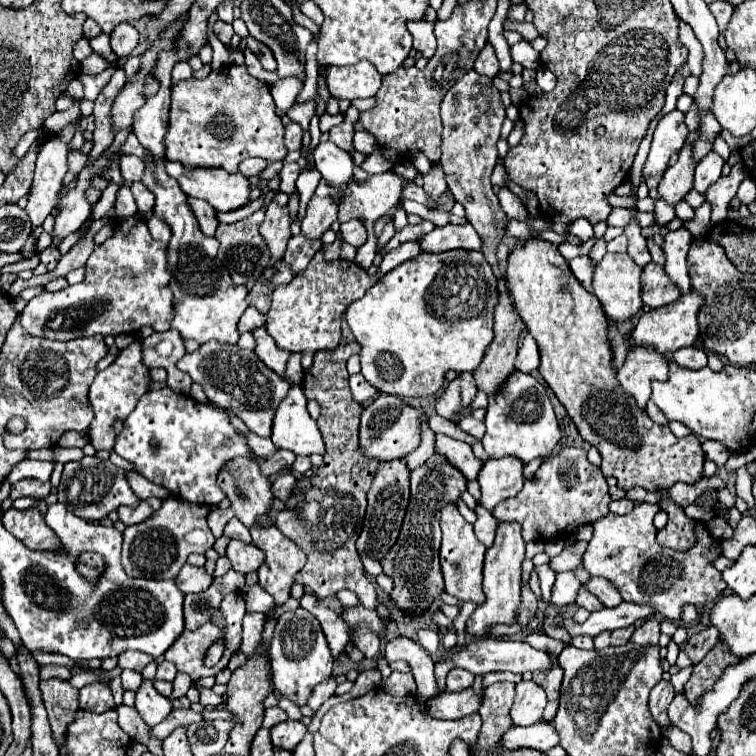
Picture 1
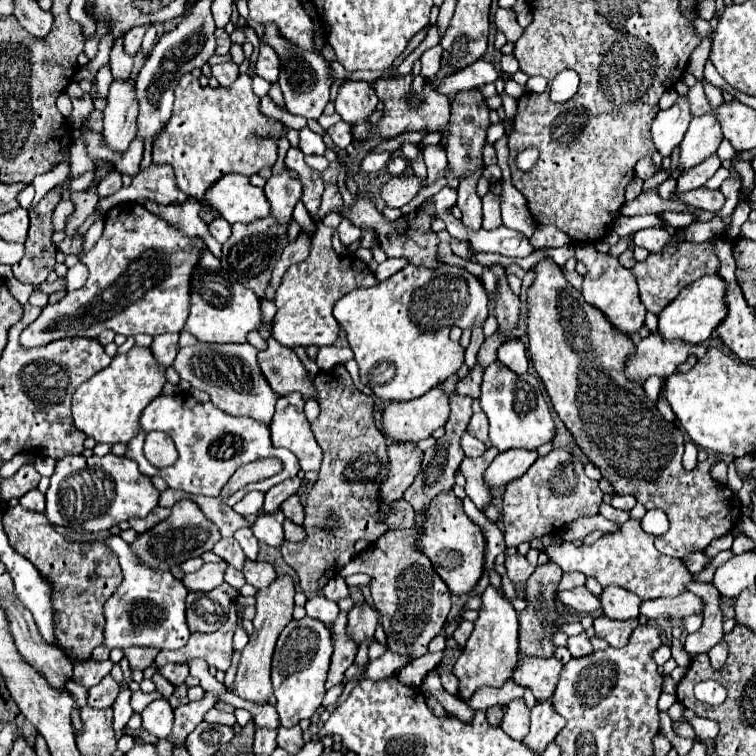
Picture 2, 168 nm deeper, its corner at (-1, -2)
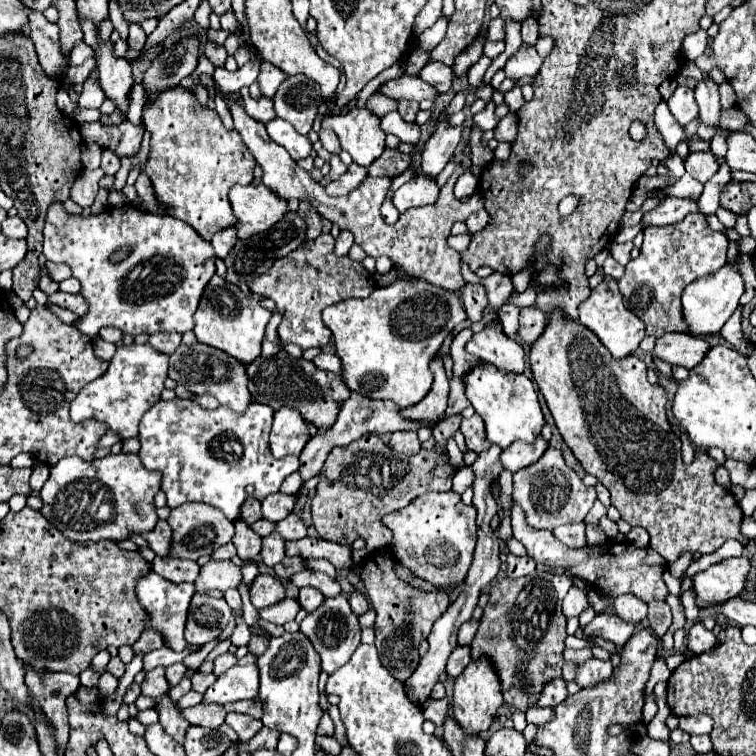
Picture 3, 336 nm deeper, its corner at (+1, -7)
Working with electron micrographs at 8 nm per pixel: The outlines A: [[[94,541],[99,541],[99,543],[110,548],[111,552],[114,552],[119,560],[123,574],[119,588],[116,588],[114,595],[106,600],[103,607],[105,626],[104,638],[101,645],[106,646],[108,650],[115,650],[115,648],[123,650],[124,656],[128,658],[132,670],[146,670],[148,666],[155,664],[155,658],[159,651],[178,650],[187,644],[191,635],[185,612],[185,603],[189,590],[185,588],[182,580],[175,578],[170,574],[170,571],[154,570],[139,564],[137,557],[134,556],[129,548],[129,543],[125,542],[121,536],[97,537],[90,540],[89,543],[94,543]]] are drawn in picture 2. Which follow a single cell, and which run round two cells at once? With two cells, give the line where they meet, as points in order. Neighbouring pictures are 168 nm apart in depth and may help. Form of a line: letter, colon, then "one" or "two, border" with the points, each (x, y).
A: two, border (123, 650), (126, 647), (140, 646), (154, 647), (158, 651)

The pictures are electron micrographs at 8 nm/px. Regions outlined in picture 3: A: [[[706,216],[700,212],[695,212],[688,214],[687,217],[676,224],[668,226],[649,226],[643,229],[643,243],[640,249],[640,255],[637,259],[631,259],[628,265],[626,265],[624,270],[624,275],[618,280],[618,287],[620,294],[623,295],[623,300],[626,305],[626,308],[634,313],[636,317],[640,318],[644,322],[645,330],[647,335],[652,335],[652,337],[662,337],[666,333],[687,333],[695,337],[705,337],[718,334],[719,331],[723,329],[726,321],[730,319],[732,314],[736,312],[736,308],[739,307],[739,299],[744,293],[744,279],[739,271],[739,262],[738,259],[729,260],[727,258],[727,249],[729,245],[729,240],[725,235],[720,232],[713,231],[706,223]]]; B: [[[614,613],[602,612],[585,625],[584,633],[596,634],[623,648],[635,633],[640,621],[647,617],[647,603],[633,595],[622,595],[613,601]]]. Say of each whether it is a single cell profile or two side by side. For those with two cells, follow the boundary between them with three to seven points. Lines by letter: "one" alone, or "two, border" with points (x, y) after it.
A: two, border (728, 259), (712, 273), (693, 280), (681, 293), (682, 316), (689, 331)
B: two, border (615, 615), (626, 621), (636, 626)

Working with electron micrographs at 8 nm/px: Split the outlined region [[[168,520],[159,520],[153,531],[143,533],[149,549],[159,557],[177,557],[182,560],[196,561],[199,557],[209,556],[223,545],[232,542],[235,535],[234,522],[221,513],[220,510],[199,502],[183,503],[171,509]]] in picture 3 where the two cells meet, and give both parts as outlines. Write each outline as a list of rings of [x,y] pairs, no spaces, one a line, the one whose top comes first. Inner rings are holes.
[[[199,502],[183,503],[179,507],[171,509],[168,524],[172,528],[172,543],[170,556],[182,560],[196,561],[199,557],[209,556],[223,545],[232,542],[235,535],[234,522],[221,513],[220,510]]]
[[[159,520],[153,531],[143,533],[144,539],[149,545],[149,549],[159,557],[170,557],[170,546],[172,543],[173,531],[168,520]]]

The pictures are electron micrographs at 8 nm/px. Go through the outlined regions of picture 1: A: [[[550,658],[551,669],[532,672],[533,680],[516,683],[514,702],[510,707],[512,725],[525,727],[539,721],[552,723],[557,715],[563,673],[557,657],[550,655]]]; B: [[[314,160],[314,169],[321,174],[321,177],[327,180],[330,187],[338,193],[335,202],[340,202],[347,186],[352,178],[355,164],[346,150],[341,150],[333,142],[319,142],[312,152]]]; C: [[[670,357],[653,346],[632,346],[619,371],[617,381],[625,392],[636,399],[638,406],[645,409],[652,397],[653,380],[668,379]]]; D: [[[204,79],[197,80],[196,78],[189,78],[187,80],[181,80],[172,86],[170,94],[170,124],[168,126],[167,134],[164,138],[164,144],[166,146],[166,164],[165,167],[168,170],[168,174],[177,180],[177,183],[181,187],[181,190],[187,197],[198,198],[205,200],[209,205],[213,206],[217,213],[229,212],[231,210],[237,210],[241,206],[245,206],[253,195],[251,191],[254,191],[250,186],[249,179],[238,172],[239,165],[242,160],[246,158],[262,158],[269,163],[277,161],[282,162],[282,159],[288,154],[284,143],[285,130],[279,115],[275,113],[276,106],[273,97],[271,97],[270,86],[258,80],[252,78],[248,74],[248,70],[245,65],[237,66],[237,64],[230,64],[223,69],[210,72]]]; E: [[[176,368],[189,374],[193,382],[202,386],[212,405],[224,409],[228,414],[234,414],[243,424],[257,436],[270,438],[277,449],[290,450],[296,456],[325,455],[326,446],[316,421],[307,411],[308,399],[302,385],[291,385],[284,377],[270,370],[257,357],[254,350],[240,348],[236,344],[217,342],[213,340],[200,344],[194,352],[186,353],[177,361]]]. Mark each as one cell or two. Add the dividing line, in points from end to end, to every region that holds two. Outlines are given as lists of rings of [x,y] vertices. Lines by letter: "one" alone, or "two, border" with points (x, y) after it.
A: two, border (532, 681), (540, 687), (546, 697), (541, 720)
B: one
C: one
D: two, border (167, 160), (176, 161), (185, 168), (221, 168), (230, 172), (237, 171)
E: two, border (292, 385), (274, 409), (270, 437)

